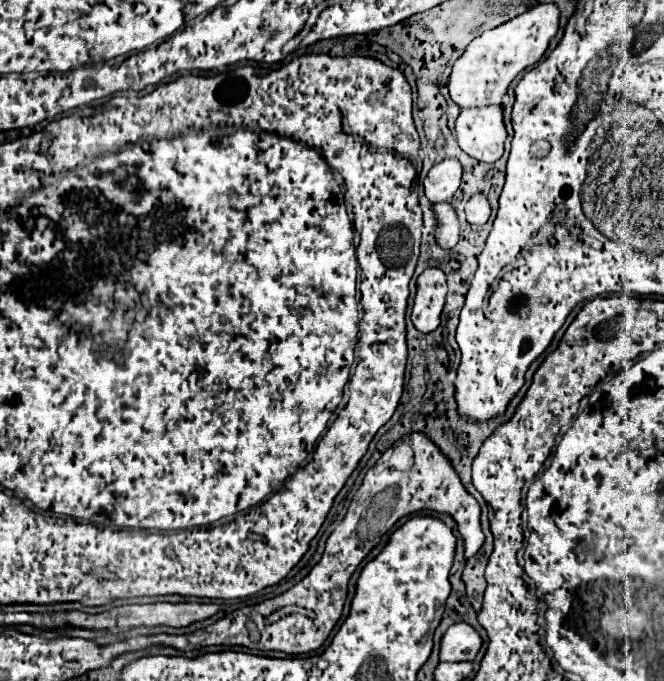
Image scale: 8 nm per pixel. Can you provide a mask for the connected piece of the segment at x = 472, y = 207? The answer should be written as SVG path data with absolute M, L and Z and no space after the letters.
M472 197L466 205L466 219L474 225L482 225L488 221L488 217L490 217L490 205L486 197Z

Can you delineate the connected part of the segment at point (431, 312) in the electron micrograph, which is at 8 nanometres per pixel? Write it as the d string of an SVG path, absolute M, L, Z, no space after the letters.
M428 267L418 277L412 323L420 333L430 333L440 325L446 293L448 293L448 281L446 273L440 267Z

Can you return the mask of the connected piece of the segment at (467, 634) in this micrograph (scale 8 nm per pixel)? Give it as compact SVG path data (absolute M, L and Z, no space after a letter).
M454 623L442 637L440 661L472 661L482 645L480 635L468 623Z

